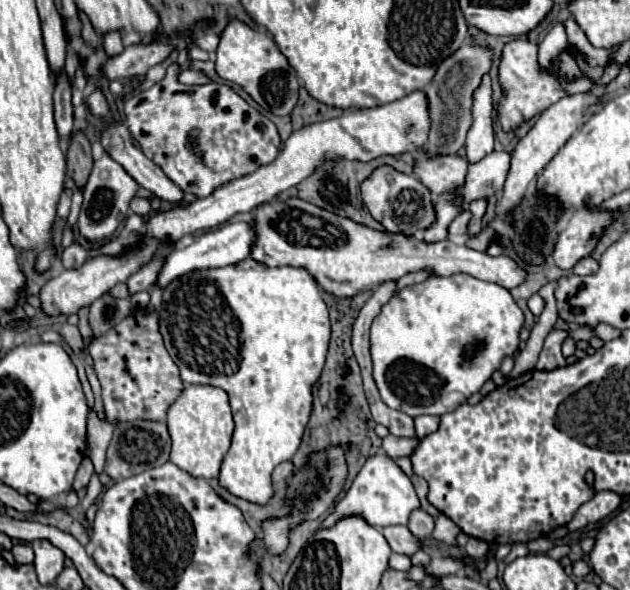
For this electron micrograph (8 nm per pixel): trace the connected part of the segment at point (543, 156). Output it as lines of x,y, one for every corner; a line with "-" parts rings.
592,92
572,94
572,96
558,100
556,104
552,104
546,112
542,112
538,116
532,130
516,144
516,148
512,152
512,166
510,166
508,180
504,184
504,198
502,198
502,208
504,208
502,218
504,220
508,220
510,208
514,208
520,202
520,198
526,192
526,186
534,180
534,176
538,176
542,172
542,168
546,168
546,164
558,154
558,150
566,144
566,140
574,134
574,130
580,128
602,104
604,104
604,100
594,96

